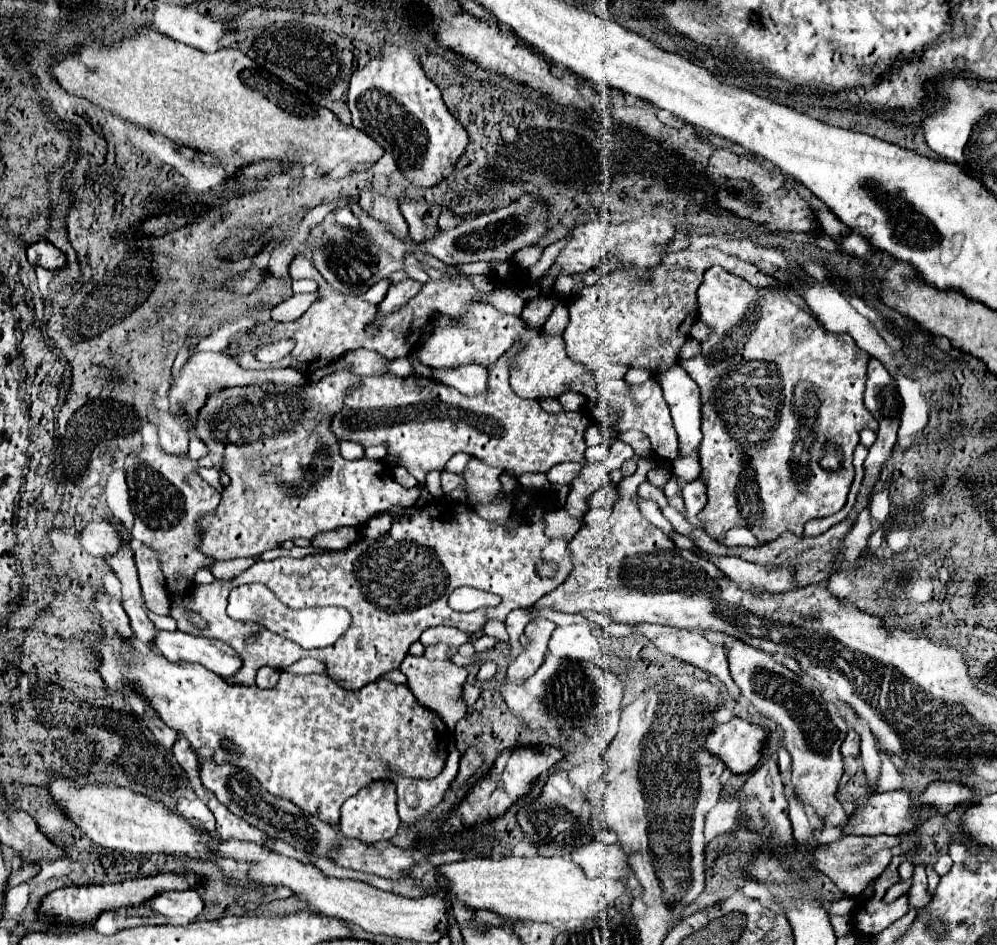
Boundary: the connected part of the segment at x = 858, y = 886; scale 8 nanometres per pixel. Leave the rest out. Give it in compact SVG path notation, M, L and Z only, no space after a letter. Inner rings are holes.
M909 833L905 837L891 837L891 835L879 835L879 837L865 837L865 835L843 835L839 841L831 845L821 845L815 849L815 859L817 859L817 869L823 871L831 881L849 897L859 895L867 883L877 879L885 867L889 865L893 855L903 855L909 853L911 849L917 847L919 835Z

